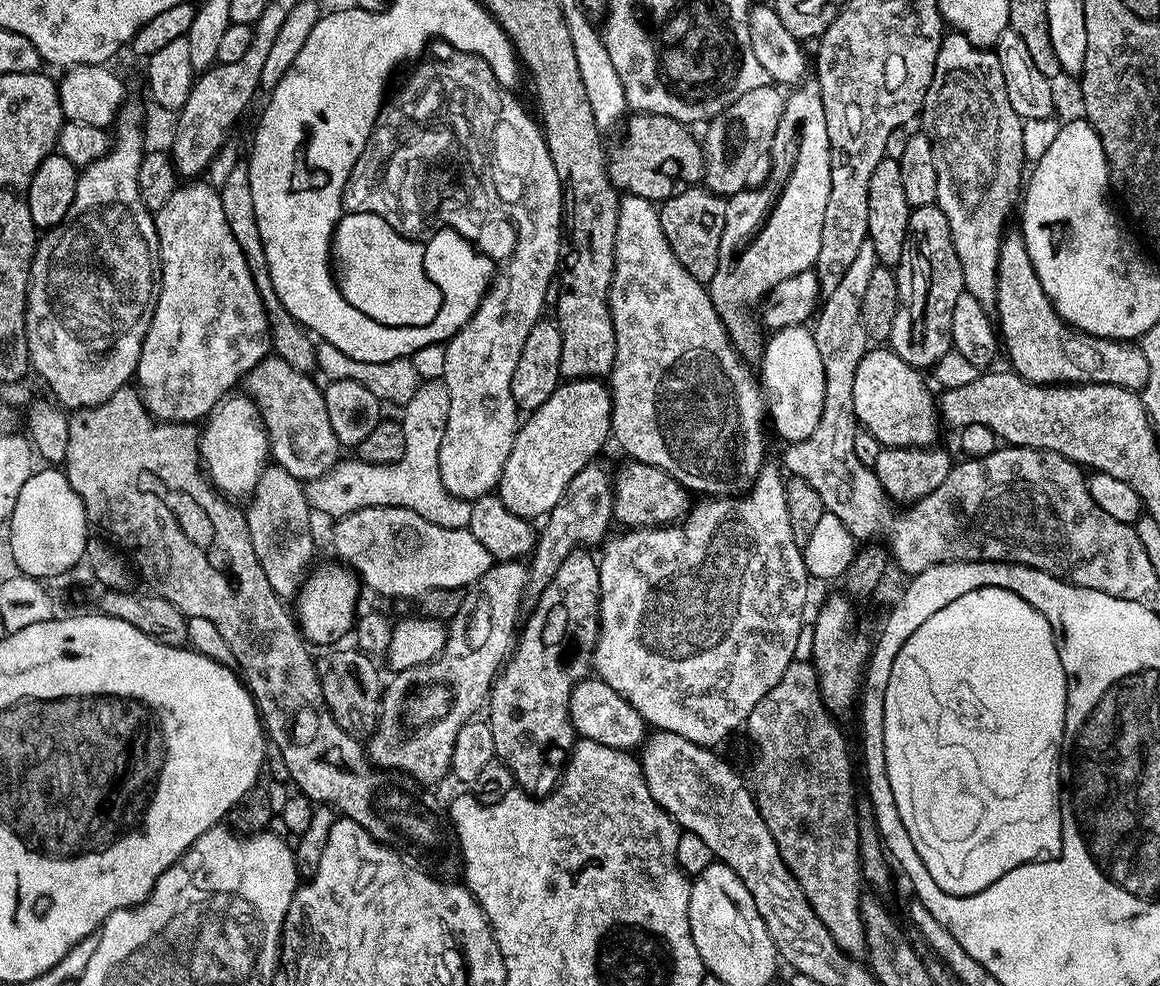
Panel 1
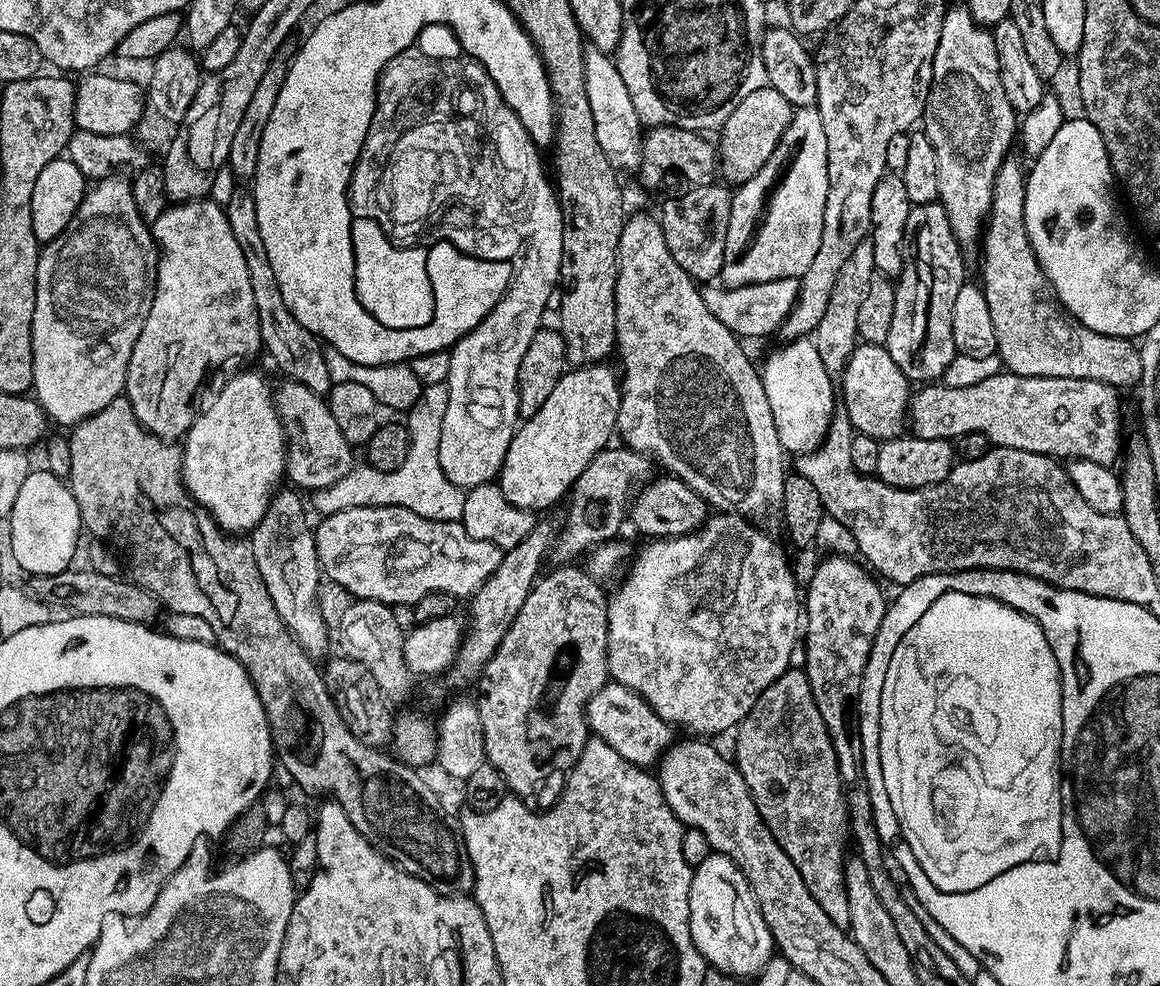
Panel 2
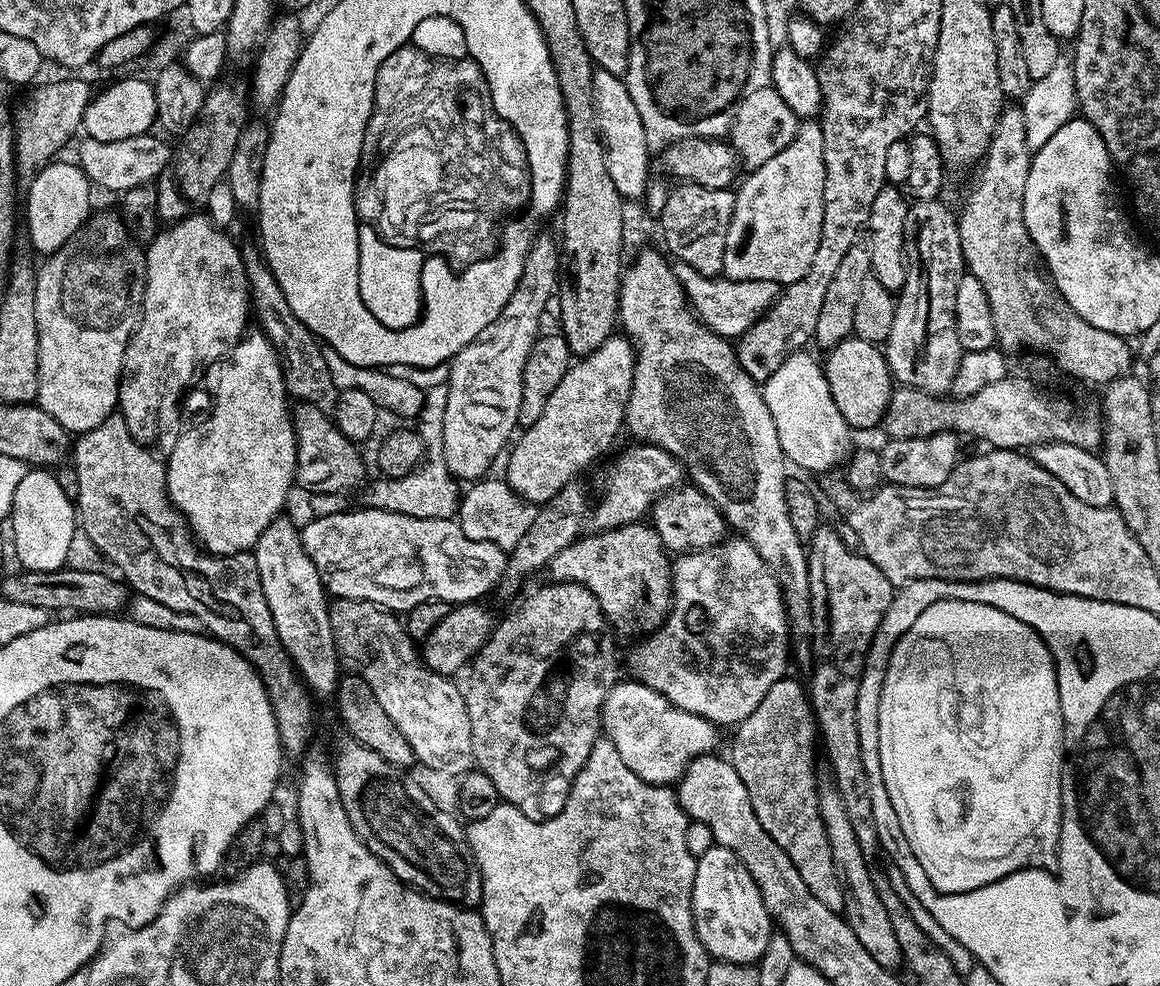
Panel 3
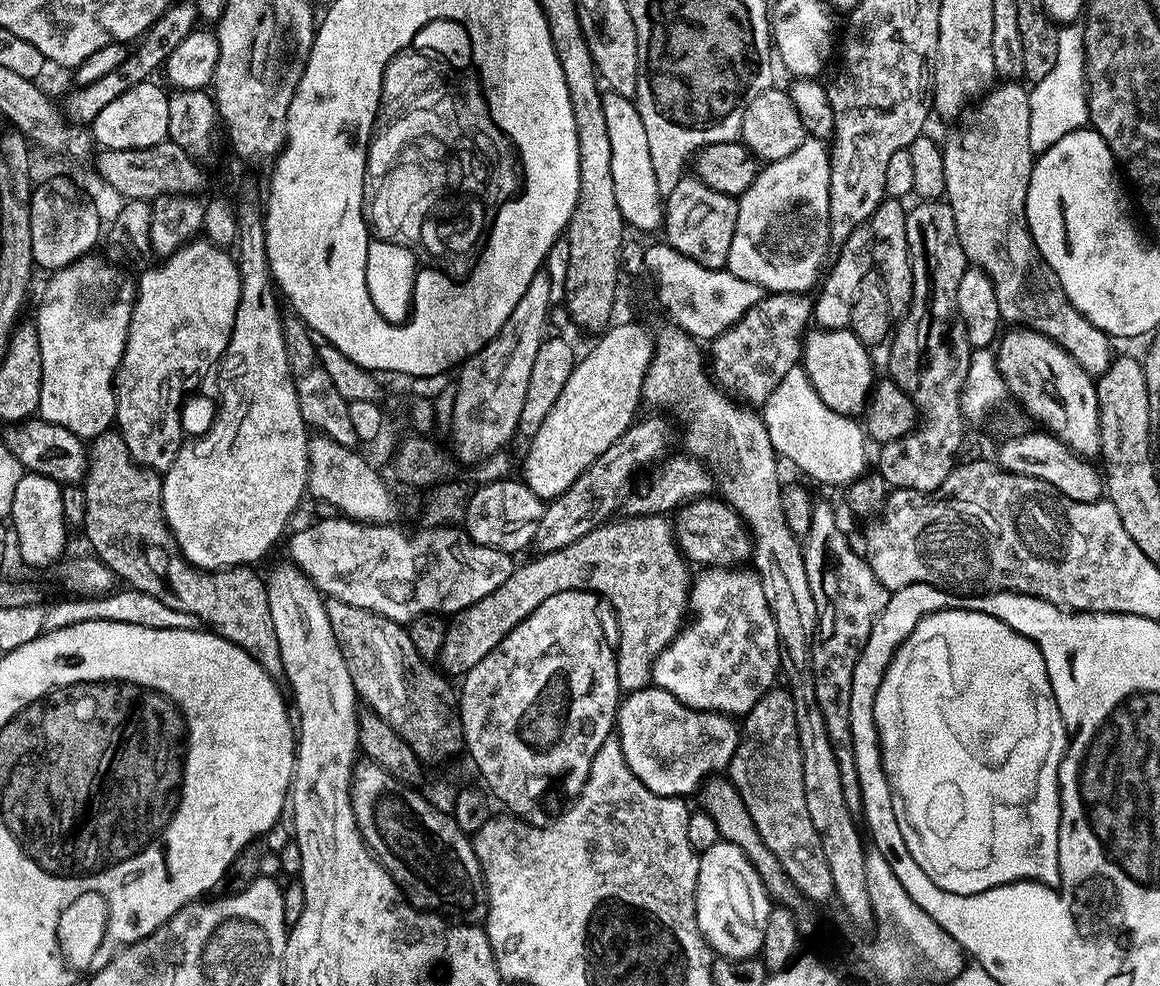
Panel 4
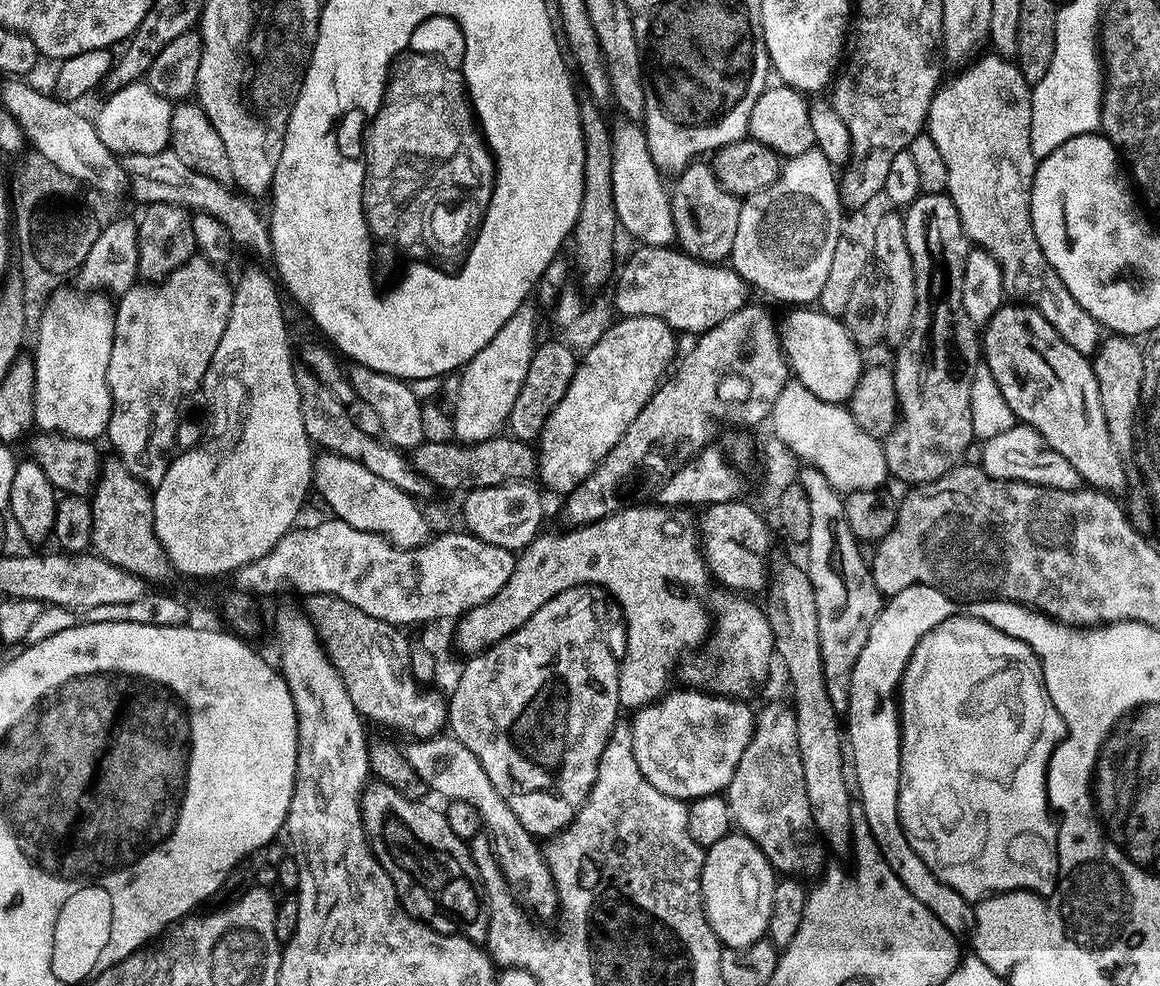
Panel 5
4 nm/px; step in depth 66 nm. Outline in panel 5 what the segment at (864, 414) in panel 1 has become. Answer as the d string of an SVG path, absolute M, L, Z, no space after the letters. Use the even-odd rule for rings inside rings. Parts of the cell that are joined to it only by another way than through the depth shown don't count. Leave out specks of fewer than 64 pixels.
M796 306L789 312L784 321L779 321L778 331L791 375L822 402L844 404L851 400L866 364L860 361L862 350L850 338L843 319L812 306Z

